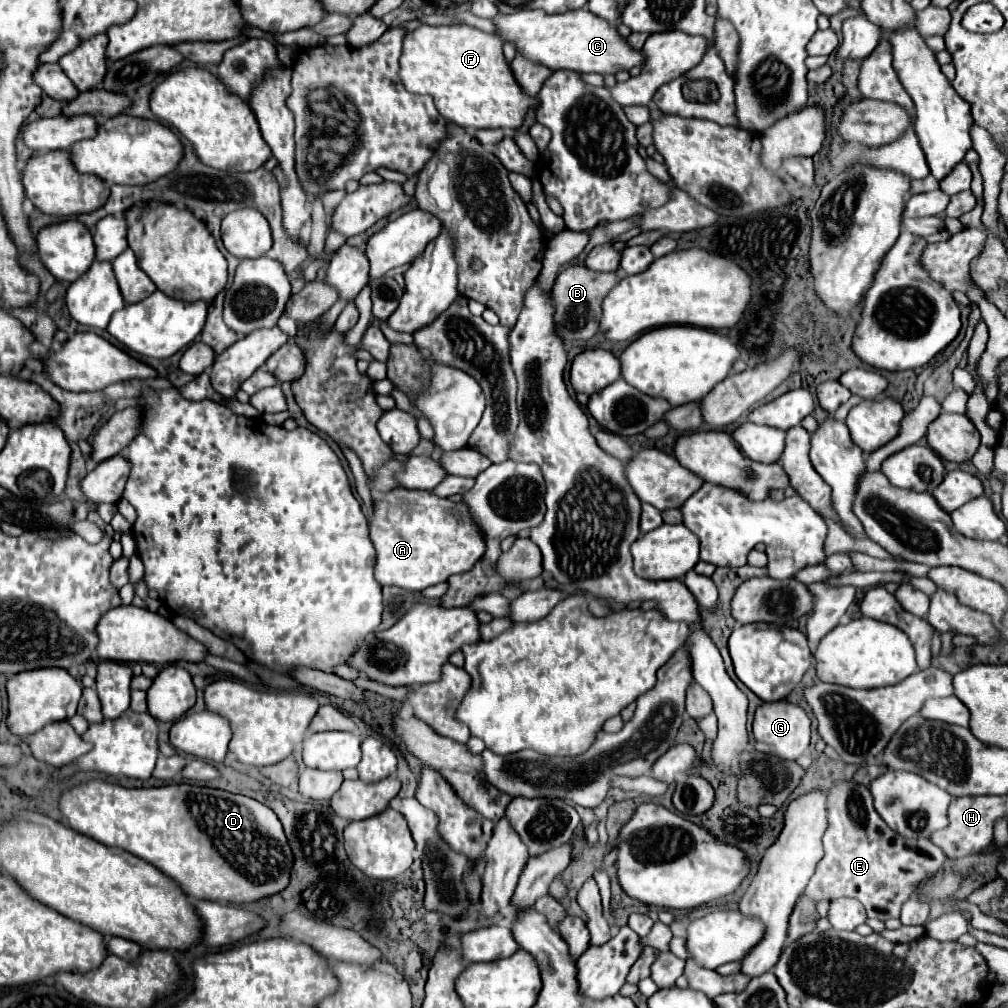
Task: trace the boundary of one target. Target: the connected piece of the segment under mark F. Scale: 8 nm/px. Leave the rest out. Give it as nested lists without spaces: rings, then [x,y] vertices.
[[[422,25],[410,31],[404,39],[404,51],[400,57],[400,77],[410,93],[432,95],[440,115],[450,123],[456,123],[466,129],[496,129],[496,127],[518,129],[522,127],[526,113],[530,109],[536,109],[538,105],[536,97],[522,93],[522,87],[518,85],[502,53],[502,41],[498,41],[498,35],[484,33],[470,25],[448,25],[448,27]]]

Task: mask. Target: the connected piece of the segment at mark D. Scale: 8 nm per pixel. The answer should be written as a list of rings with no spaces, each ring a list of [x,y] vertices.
[[[92,779],[72,787],[70,791],[64,791],[60,797],[60,811],[72,829],[96,839],[98,843],[124,849],[152,863],[168,877],[178,881],[184,893],[194,901],[208,899],[242,905],[272,897],[290,883],[290,865],[294,863],[294,855],[290,851],[282,823],[270,807],[246,795],[188,783],[150,789],[126,789],[102,779]]]

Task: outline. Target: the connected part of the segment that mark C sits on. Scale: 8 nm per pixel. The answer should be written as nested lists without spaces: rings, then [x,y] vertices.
[[[588,9],[566,11],[560,15],[548,15],[542,11],[518,11],[512,15],[498,15],[494,19],[498,27],[498,35],[504,41],[516,43],[516,49],[552,71],[570,69],[578,73],[618,73],[630,71],[636,65],[644,65],[644,53],[640,49],[632,49],[630,43],[618,33],[616,25],[606,19],[590,13]]]

